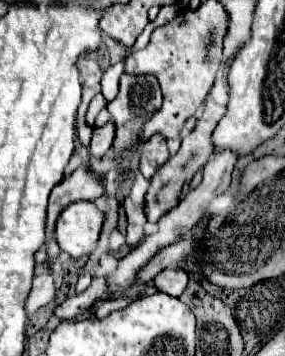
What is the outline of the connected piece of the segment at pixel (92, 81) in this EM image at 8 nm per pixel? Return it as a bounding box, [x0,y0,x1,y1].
[76,58,102,132]

